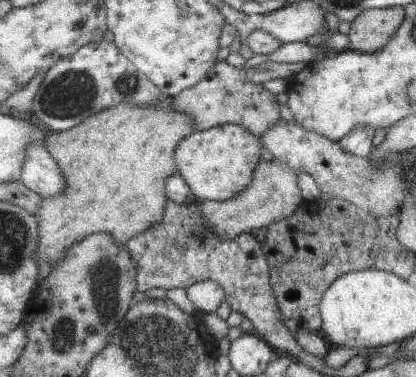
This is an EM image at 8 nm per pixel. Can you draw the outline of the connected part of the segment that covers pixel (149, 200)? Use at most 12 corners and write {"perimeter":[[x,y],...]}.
{"perimeter":[[118,104],[48,132],[63,192],[35,212],[36,264],[160,220],[174,149],[165,104]]}

